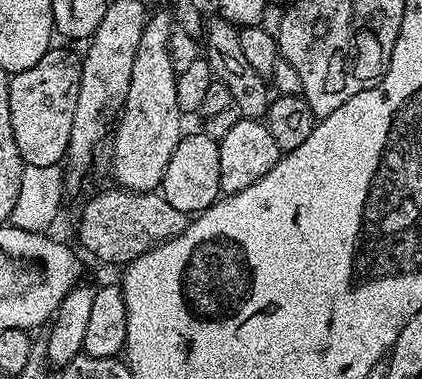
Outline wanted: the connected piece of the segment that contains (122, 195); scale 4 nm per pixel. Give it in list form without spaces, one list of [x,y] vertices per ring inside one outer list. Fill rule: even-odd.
[[[121,187],[98,193],[78,217],[78,241],[94,257],[125,267],[160,243],[180,235],[187,227],[187,214],[176,211],[161,192],[131,193]]]

